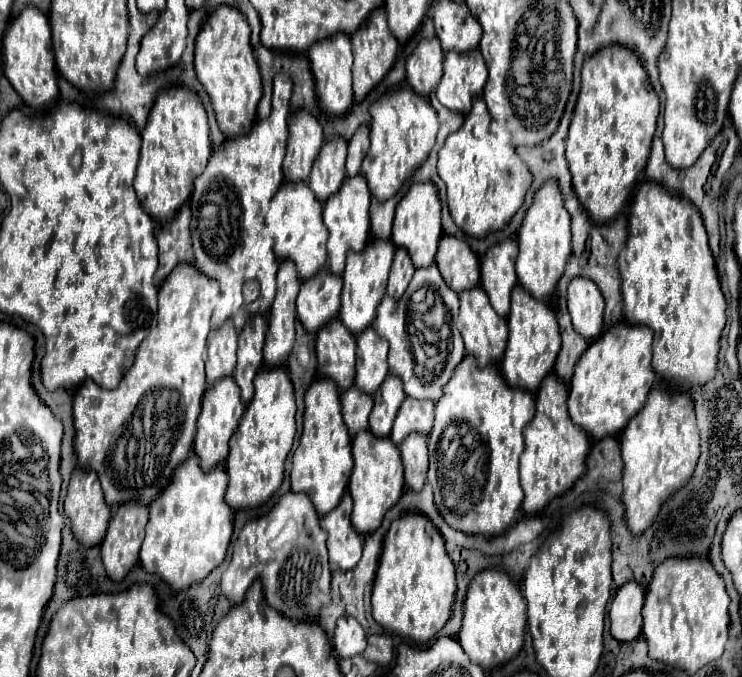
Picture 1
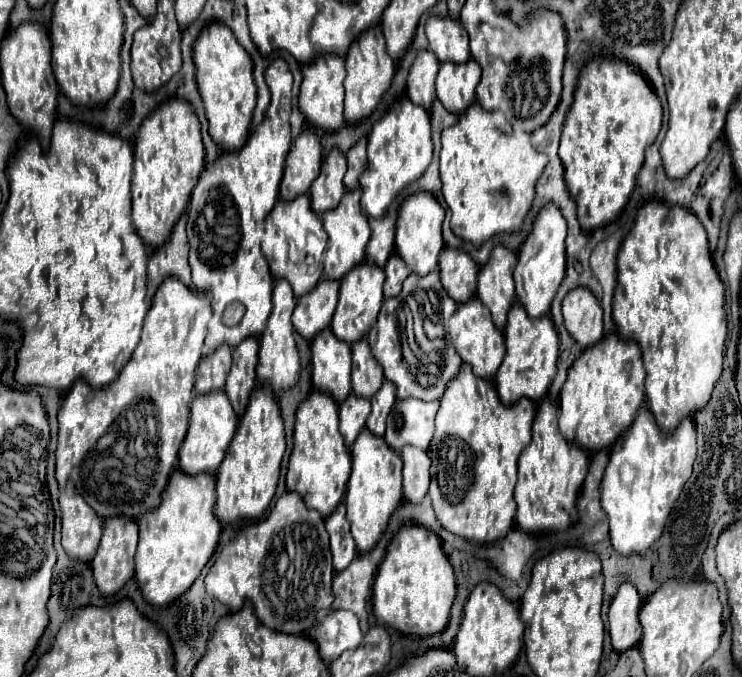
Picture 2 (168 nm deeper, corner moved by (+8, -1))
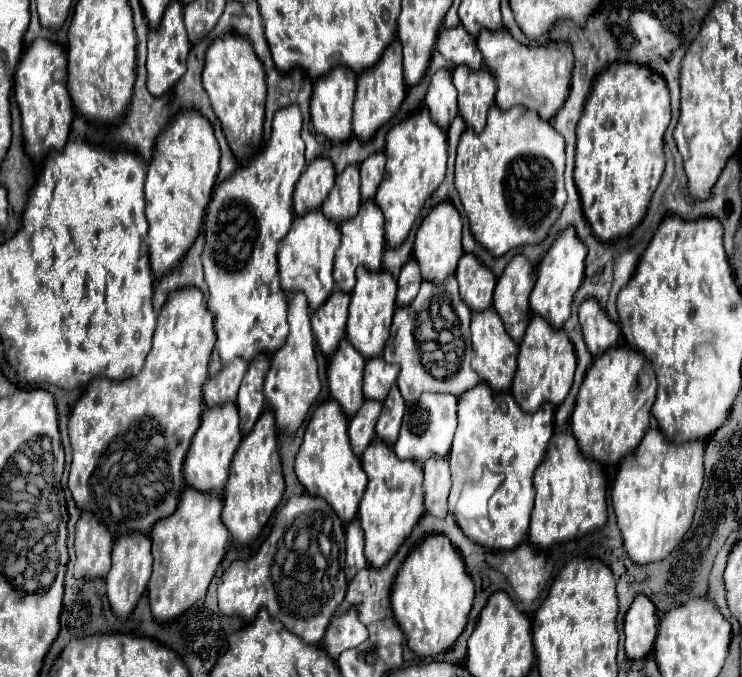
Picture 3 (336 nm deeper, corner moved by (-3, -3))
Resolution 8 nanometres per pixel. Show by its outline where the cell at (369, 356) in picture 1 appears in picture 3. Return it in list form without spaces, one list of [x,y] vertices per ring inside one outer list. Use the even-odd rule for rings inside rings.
[[[383,358],[367,360],[365,380],[363,380],[363,394],[367,400],[383,402],[387,398],[389,388],[395,384],[399,376],[397,364],[387,364]]]

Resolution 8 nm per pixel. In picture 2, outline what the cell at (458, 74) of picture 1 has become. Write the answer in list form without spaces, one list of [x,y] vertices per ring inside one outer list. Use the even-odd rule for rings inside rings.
[[[476,60],[464,64],[444,62],[436,76],[436,94],[442,106],[452,114],[462,114],[476,98],[480,66]]]

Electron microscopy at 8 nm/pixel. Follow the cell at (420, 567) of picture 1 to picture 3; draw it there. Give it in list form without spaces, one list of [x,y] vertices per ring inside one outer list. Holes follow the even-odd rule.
[[[429,536],[403,562],[391,592],[391,608],[399,622],[407,646],[419,656],[447,652],[461,636],[473,604],[473,580],[465,572],[459,552],[447,536]]]

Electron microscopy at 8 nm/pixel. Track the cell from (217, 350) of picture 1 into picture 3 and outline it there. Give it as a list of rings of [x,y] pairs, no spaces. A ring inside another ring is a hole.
[[[235,358],[231,364],[223,366],[223,370],[203,386],[205,404],[211,408],[211,406],[221,406],[225,402],[235,402],[245,372],[247,372],[247,362],[241,358]]]

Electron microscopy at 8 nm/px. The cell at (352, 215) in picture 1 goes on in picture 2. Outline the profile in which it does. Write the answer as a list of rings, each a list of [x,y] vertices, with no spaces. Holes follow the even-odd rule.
[[[360,188],[348,190],[348,192],[344,192],[344,198],[340,200],[340,206],[336,206],[336,210],[326,210],[320,216],[324,230],[328,234],[328,246],[324,252],[324,276],[328,280],[340,280],[348,270],[352,270],[352,266],[356,266],[364,260],[366,244],[370,238],[370,226],[368,226],[366,216],[362,214],[360,198],[362,198]]]

